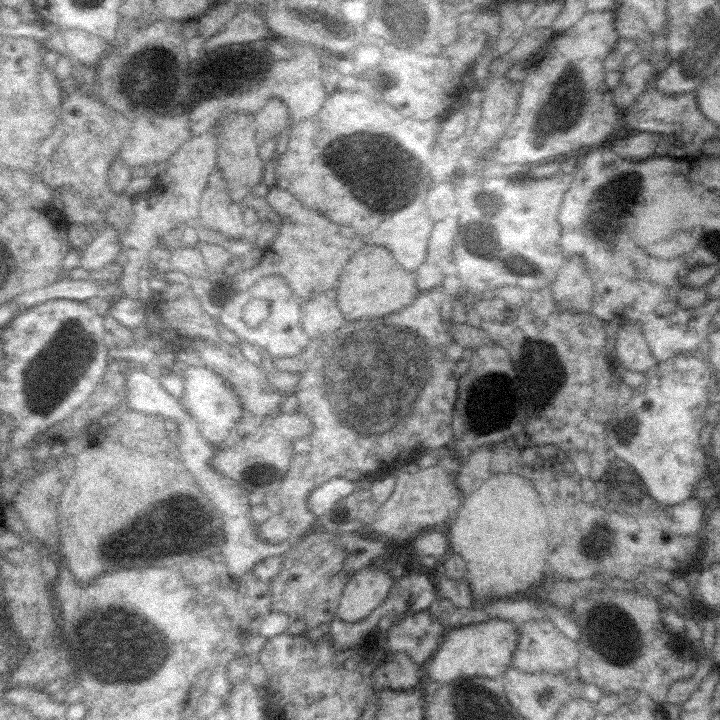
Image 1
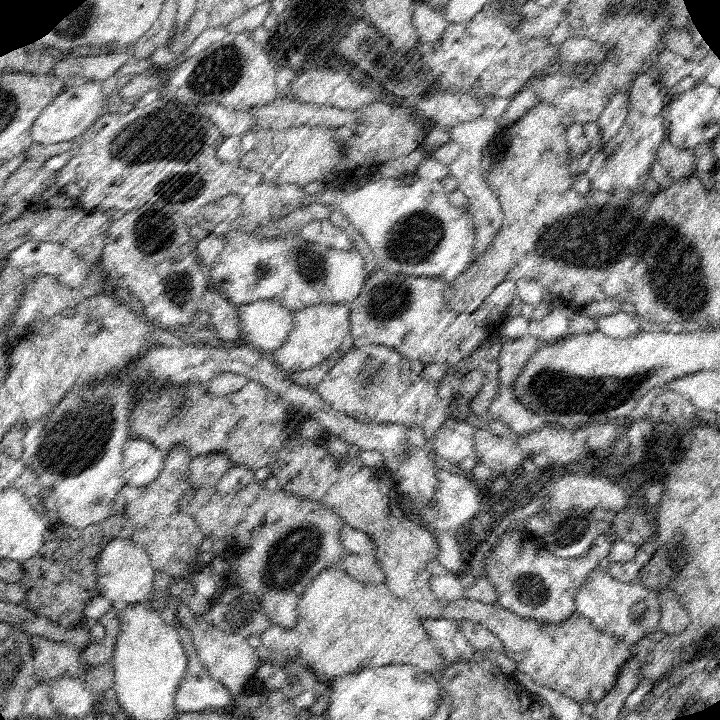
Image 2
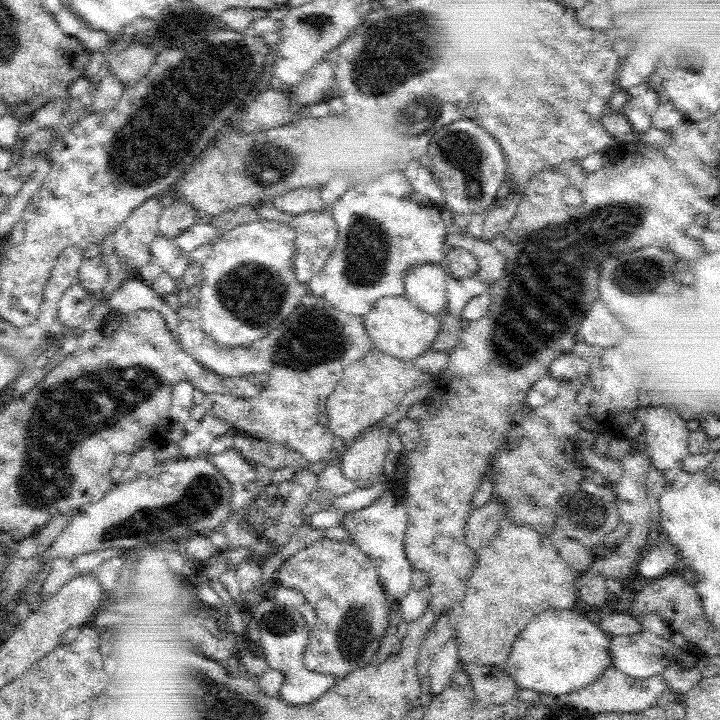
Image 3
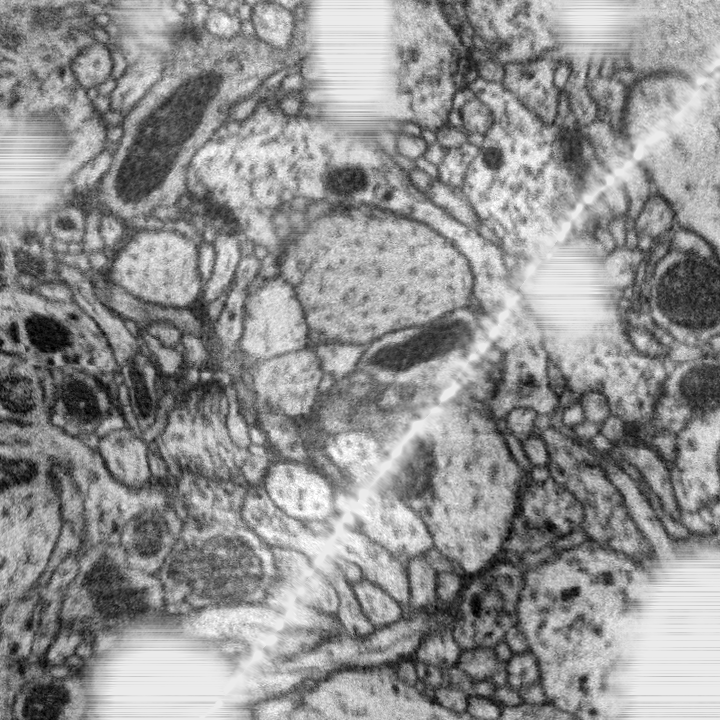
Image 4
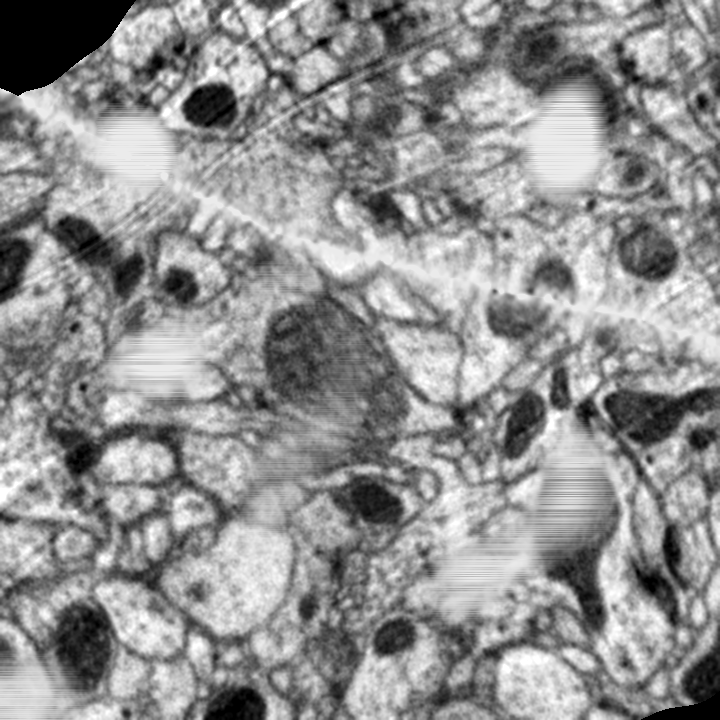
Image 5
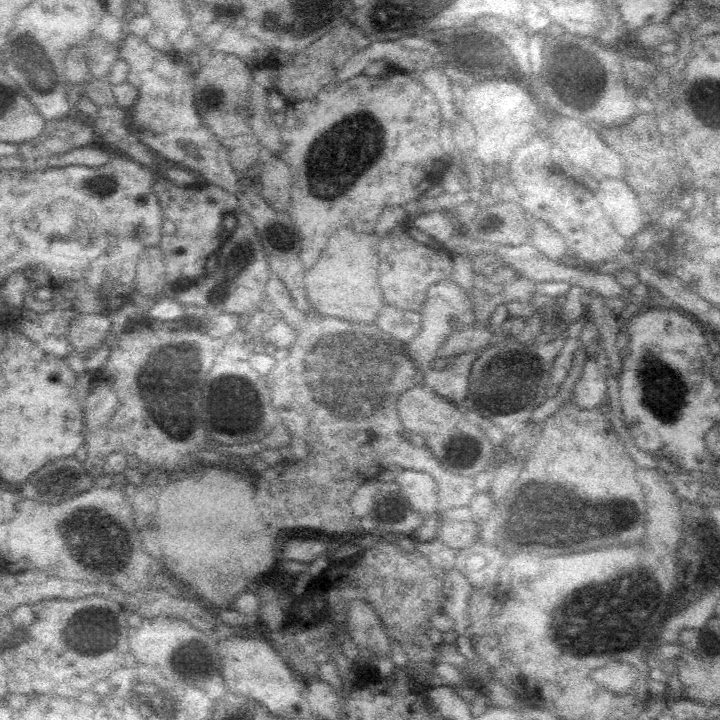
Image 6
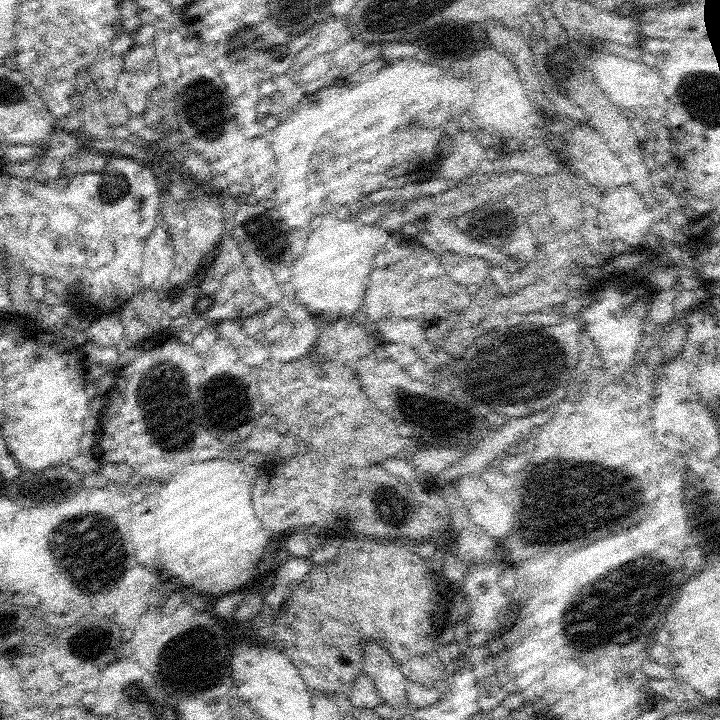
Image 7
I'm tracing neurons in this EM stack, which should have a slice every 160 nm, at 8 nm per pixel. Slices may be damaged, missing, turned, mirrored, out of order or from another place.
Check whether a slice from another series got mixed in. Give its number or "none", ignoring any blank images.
4

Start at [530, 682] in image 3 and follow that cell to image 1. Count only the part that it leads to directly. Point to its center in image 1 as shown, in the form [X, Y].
[483, 650]

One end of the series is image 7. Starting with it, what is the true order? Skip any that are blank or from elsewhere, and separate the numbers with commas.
7, 6, 1, 5, 2, 3

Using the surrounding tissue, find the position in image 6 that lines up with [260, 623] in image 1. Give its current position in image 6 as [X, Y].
[458, 621]

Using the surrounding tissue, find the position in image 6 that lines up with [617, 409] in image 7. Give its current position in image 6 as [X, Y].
[596, 415]

